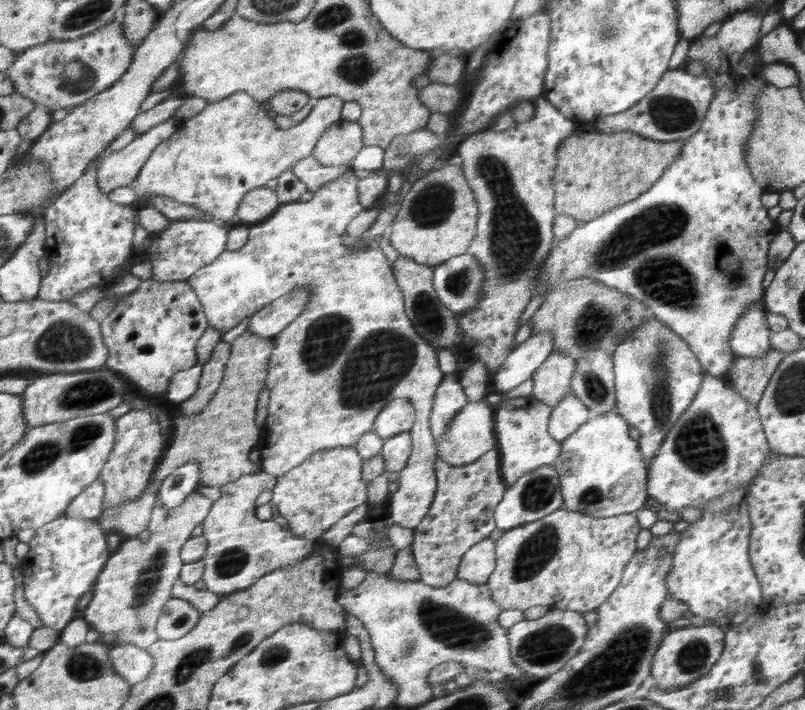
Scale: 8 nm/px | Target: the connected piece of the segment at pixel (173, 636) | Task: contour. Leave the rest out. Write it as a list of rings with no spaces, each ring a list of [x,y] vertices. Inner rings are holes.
[[[174,597],[168,602],[159,622],[160,638],[164,640],[180,640],[188,636],[199,625],[203,611],[188,599]]]

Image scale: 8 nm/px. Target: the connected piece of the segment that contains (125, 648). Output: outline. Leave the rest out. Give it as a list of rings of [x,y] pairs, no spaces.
[[[116,644],[110,657],[116,665],[116,671],[134,684],[148,680],[156,668],[156,655],[136,644]]]

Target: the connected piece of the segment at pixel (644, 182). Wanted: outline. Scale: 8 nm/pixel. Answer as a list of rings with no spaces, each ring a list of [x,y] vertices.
[[[596,130],[572,131],[562,143],[558,152],[559,164],[555,169],[555,210],[558,215],[567,215],[578,222],[591,222],[602,217],[608,210],[626,204],[647,192],[667,168],[680,157],[685,140],[656,141],[642,138],[636,131],[622,130],[616,133],[602,133]]]

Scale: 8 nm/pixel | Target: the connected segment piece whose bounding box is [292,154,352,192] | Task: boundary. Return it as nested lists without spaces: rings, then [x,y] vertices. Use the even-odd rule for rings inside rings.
[[[310,154],[306,158],[300,159],[292,167],[292,172],[300,179],[300,182],[307,186],[308,191],[314,192],[336,180],[350,168],[352,168],[350,163],[340,166],[324,166],[319,159]]]

